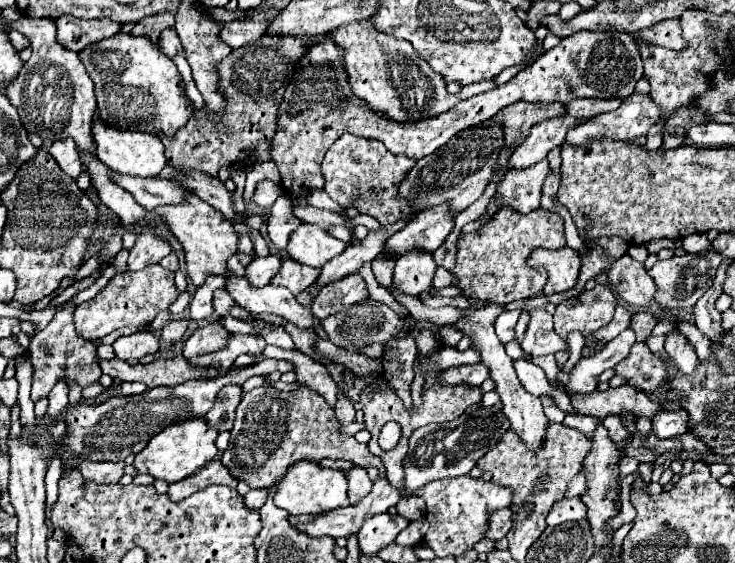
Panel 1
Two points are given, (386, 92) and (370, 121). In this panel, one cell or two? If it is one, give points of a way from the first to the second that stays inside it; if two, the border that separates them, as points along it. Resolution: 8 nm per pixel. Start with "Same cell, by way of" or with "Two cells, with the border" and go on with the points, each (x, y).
Two cells, with the border (348, 81), (348, 84), (350, 84), (351, 89), (358, 98), (365, 100), (375, 111), (383, 113), (385, 117), (390, 117), (390, 120), (416, 121)

